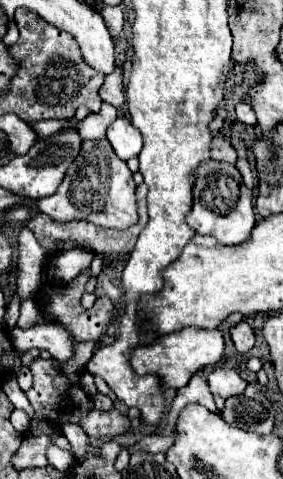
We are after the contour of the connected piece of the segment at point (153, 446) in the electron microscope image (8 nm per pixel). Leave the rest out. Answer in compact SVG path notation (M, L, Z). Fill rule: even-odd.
M172 430L172 434L168 436L156 436L156 434L146 434L140 442L128 446L128 452L150 452L150 454L156 454L156 452L166 452L170 448L170 444L174 444L174 438L176 438L176 430Z

